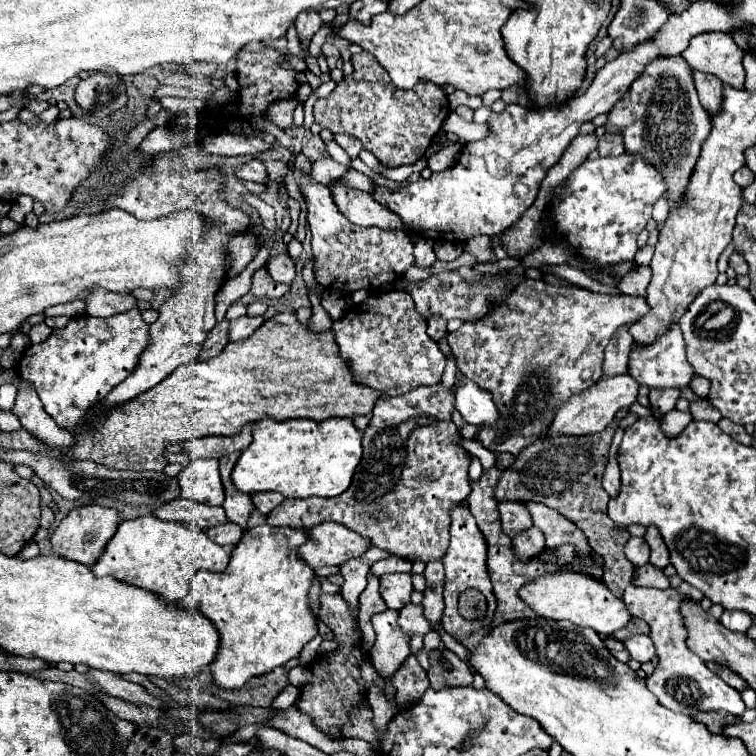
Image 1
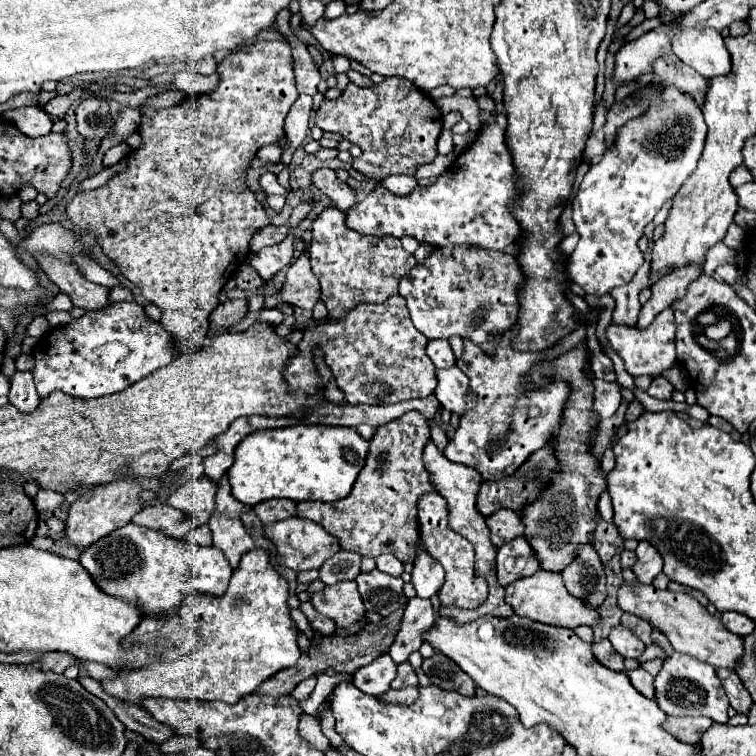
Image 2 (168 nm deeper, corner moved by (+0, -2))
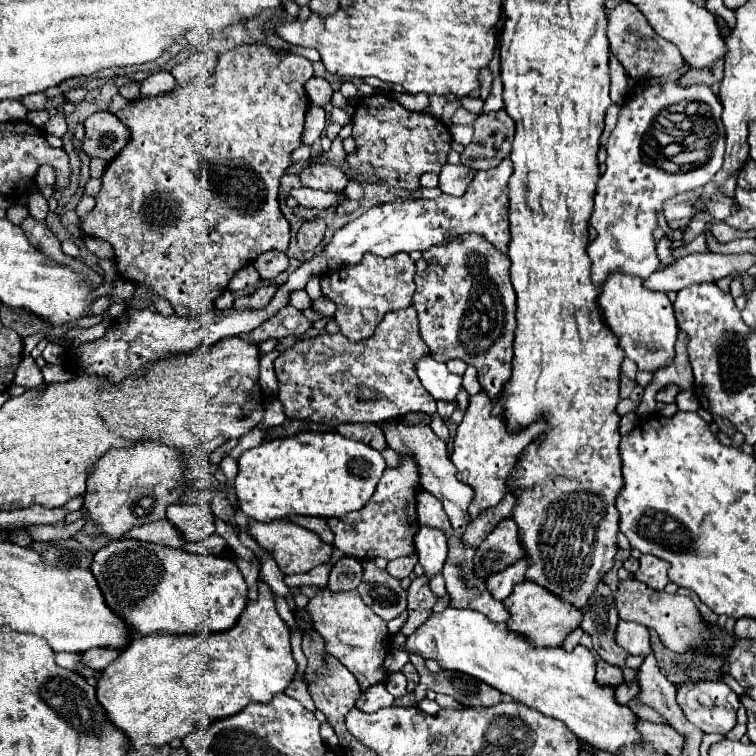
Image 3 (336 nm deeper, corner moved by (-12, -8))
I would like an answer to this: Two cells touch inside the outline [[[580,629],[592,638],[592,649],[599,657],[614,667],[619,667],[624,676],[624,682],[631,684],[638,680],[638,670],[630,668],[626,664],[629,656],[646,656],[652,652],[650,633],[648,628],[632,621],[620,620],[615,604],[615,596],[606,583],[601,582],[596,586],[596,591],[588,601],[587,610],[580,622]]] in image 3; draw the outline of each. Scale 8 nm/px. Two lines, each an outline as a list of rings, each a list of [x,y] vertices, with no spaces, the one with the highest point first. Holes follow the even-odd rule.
[[[606,583],[596,586],[596,591],[588,601],[587,610],[580,622],[580,629],[592,638],[592,649],[599,657],[614,667],[619,667],[624,676],[624,682],[631,684],[638,680],[638,670],[626,664],[629,657],[624,649],[616,644],[616,626],[620,622],[615,604],[615,596]]]
[[[620,620],[616,626],[615,639],[629,656],[646,656],[652,652],[648,628],[632,621]]]

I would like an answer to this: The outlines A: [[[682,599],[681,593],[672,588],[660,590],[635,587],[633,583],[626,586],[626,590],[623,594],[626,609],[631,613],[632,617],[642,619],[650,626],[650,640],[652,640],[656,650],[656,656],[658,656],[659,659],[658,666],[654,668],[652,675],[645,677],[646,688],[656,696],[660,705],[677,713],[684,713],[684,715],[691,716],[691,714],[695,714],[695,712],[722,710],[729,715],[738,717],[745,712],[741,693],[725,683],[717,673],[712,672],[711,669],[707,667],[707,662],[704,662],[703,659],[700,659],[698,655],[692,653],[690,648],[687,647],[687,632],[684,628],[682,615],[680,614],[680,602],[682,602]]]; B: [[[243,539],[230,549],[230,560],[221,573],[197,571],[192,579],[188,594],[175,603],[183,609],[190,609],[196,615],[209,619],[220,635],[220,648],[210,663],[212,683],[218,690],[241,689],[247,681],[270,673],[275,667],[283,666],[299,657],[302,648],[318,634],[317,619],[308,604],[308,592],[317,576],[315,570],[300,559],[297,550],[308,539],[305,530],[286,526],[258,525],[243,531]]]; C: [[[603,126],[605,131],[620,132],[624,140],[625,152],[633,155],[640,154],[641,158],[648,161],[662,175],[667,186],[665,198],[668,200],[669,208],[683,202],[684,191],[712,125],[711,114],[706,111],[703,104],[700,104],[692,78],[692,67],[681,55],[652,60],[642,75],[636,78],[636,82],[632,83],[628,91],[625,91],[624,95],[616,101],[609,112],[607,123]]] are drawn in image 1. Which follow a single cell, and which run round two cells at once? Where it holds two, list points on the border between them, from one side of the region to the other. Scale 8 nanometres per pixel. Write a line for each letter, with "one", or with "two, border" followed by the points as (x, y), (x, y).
A: one
B: one
C: one

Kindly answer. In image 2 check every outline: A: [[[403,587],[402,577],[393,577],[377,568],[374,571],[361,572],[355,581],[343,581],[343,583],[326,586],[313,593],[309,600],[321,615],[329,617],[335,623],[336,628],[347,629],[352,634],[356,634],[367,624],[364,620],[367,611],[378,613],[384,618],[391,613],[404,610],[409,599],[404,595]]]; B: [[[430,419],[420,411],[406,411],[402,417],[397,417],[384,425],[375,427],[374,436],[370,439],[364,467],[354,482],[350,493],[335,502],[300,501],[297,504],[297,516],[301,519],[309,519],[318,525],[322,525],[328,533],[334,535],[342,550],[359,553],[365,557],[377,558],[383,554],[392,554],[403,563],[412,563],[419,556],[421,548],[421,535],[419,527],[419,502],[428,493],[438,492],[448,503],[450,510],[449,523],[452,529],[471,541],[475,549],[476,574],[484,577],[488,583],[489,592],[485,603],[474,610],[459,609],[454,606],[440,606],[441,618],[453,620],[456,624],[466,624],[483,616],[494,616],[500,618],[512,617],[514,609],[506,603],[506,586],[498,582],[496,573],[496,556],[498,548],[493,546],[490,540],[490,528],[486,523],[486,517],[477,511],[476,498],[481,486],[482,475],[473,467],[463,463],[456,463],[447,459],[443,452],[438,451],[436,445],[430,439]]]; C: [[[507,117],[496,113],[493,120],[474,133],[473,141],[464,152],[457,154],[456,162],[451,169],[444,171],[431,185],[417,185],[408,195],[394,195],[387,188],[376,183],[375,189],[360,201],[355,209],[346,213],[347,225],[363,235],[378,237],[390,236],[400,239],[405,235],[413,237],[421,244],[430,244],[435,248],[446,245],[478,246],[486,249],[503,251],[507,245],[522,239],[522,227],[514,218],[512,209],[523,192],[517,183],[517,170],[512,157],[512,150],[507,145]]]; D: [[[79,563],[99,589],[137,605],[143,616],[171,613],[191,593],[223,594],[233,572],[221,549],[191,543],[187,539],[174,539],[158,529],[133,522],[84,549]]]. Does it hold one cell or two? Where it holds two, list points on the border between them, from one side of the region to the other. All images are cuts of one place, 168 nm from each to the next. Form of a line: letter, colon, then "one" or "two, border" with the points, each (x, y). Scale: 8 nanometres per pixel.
A: two, border (355, 581), (363, 605), (367, 610)
B: two, border (430, 442), (423, 449), (423, 460), (437, 491)
C: one
D: one

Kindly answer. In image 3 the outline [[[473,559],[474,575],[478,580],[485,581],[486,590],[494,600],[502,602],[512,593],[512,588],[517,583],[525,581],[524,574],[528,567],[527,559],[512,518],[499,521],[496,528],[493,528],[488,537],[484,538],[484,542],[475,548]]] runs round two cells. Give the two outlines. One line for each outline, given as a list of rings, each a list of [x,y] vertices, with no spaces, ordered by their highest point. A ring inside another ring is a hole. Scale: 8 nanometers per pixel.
[[[502,519],[475,548],[474,575],[486,582],[491,575],[504,571],[523,558],[526,558],[525,552],[513,519]]]
[[[523,558],[511,567],[504,569],[504,571],[491,575],[485,582],[486,590],[494,600],[502,602],[503,599],[506,599],[506,597],[512,593],[512,588],[514,588],[517,583],[525,581],[524,574],[527,567],[527,559]]]

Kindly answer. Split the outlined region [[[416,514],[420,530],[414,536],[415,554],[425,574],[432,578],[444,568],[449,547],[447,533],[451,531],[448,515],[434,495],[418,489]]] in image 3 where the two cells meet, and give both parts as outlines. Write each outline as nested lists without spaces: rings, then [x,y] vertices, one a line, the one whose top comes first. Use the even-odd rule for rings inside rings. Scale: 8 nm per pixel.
[[[418,489],[416,494],[416,514],[420,526],[427,524],[445,533],[451,531],[448,515],[445,515],[440,501],[434,495],[421,489]]]
[[[427,524],[420,526],[414,536],[415,554],[418,554],[419,564],[429,578],[441,573],[444,568],[449,551],[447,538],[447,533]]]

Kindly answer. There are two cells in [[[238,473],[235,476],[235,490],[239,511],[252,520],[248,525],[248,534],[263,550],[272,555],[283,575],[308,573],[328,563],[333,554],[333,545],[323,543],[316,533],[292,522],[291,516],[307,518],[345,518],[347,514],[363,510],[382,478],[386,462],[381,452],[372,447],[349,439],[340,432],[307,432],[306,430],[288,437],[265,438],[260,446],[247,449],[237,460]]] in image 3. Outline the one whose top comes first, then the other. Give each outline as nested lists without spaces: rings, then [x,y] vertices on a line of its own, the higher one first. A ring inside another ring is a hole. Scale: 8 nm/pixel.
[[[306,430],[288,437],[265,438],[260,446],[247,449],[237,460],[235,490],[239,511],[253,521],[271,523],[274,520],[305,516],[307,518],[345,518],[347,514],[363,510],[382,478],[386,462],[381,452],[372,447],[349,439],[340,432],[307,432]]]
[[[291,518],[278,519],[271,523],[261,523],[251,520],[247,525],[250,537],[263,550],[272,555],[271,557],[276,561],[279,571],[284,576],[308,573],[314,567],[328,563],[333,554],[333,545],[323,543],[320,536],[309,529],[305,529],[305,527],[296,525],[296,523],[292,522]]]

